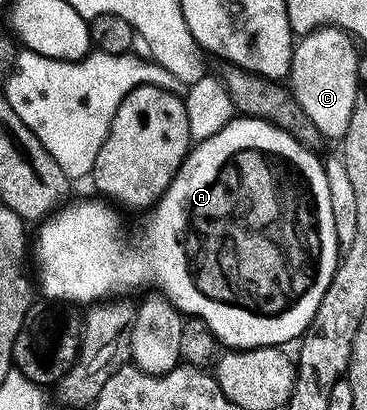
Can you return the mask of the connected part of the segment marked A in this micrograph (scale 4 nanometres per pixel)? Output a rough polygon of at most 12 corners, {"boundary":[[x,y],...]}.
{"boundary":[[235,117],[130,239],[33,239],[51,299],[157,283],[224,348],[282,348],[339,266],[324,160]]}

